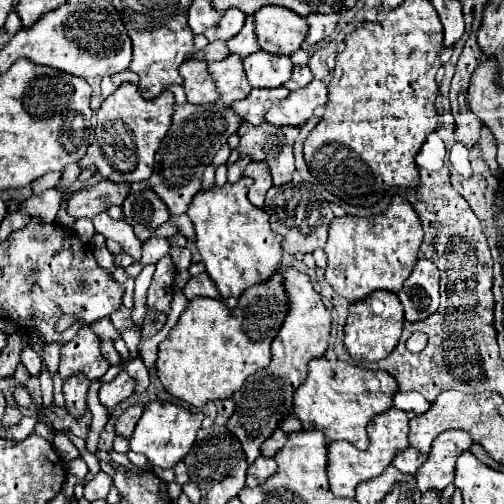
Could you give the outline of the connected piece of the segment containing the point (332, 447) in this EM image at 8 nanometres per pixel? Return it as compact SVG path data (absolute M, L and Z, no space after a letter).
M388 409L384 413L378 413L368 423L368 437L370 445L366 451L360 451L352 447L348 441L332 441L328 443L328 481L330 491L338 497L354 497L354 489L360 481L378 477L394 459L396 451L408 447L408 415L400 409Z

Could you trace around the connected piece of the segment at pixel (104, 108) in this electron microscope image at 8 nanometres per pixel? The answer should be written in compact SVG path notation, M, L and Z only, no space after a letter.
M122 83L110 97L104 99L98 115L98 125L94 141L88 147L86 155L78 161L82 169L94 165L98 173L112 183L136 183L146 181L152 175L154 155L160 149L164 135L172 125L174 115L174 95L172 91L160 93L156 99L140 97L140 91L132 83Z

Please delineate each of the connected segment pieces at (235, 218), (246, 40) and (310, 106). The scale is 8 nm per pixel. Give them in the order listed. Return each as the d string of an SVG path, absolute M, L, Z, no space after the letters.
M242 177L238 183L224 183L222 187L212 185L210 189L196 193L194 199L190 201L188 211L186 211L186 215L194 223L196 247L198 247L198 253L202 257L202 263L206 265L206 273L218 285L218 291L220 291L224 303L230 309L236 307L238 297L244 289L268 279L274 271L280 269L280 255L282 255L280 253L280 243L282 243L282 237L270 229L268 215L260 207L254 207L248 201L250 185L252 185L250 177Z
M254 15L246 17L242 31L236 37L232 37L226 45L228 45L230 53L236 53L240 57L248 57L250 53L256 53L260 49L258 39L256 39L256 31L254 31Z
M314 79L308 87L292 91L284 101L278 101L266 113L266 121L272 125L302 125L314 115L316 107L326 103L326 93L326 83Z

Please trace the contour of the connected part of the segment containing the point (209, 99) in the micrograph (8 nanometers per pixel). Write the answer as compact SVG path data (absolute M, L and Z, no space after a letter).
M188 59L180 65L180 75L184 77L184 91L190 103L198 105L212 105L220 97L216 93L216 85L208 75L206 61Z

